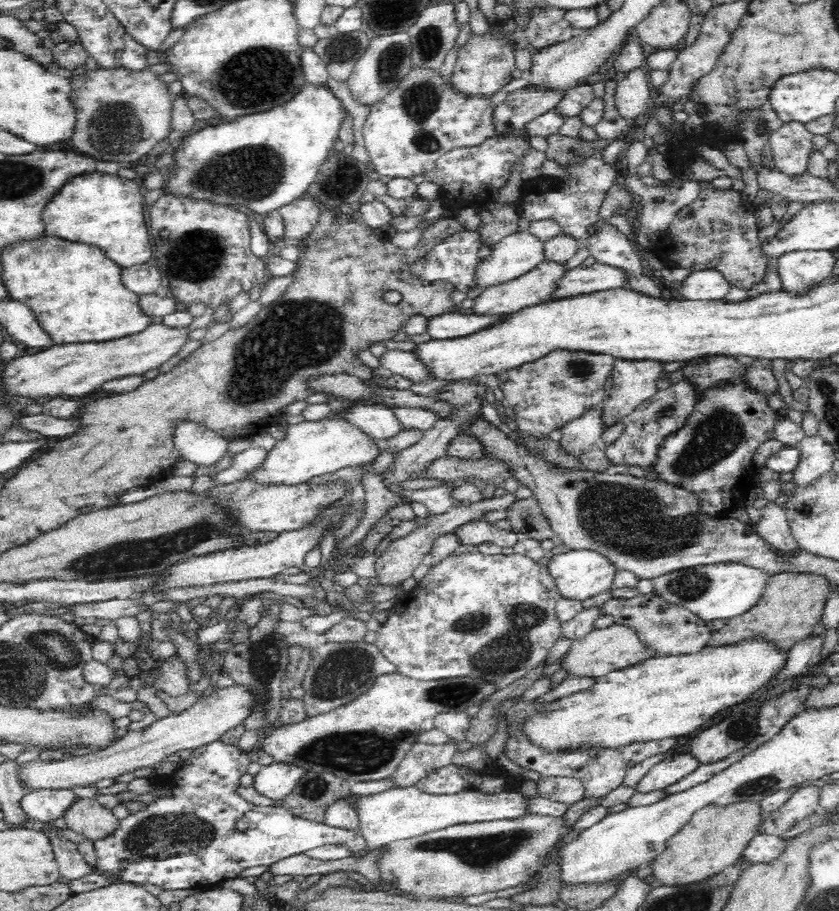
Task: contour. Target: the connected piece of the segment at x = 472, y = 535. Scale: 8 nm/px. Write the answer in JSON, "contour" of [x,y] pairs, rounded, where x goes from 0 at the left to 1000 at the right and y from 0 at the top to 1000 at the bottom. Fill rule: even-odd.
{"contour":[[[580,571],[560,573],[555,577],[548,577],[541,584],[551,597],[572,597],[584,595],[598,602],[611,600],[617,595],[611,583],[596,582],[591,576],[584,575]]]}

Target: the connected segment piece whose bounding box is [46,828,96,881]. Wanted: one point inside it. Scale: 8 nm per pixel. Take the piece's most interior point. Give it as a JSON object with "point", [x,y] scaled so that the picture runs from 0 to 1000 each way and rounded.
{"point":[85,948]}

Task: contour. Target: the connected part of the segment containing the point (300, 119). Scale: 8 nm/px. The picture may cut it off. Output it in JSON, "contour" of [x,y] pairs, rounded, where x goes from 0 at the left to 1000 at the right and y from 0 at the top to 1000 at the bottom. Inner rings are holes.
{"contour":[[[364,91],[344,112],[329,116],[319,123],[310,123],[284,130],[279,136],[248,138],[232,147],[222,149],[211,158],[207,177],[212,189],[194,205],[195,211],[215,212],[228,217],[243,217],[277,228],[296,232],[309,239],[319,233],[333,231],[355,217],[366,215],[381,182],[398,166],[406,142],[414,136],[416,124],[408,110],[389,92]]]}

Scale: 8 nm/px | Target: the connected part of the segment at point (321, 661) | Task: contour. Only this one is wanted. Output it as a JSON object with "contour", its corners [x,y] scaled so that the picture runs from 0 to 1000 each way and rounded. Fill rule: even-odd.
{"contour":[[[434,701],[424,705],[390,704],[369,715],[371,721],[358,749],[364,757],[365,782],[369,786],[424,769],[448,752],[453,742],[470,740],[474,735],[448,706],[442,707]]]}

